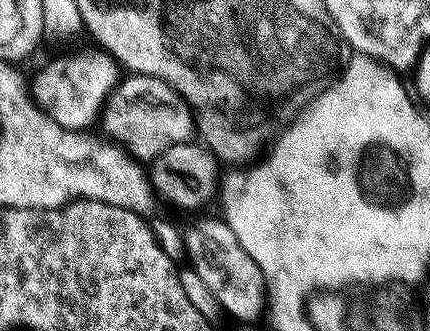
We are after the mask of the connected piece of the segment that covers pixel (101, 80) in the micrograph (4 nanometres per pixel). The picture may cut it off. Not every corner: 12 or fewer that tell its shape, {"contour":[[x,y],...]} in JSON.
{"contour":[[108,58],[47,64],[33,102],[72,131],[94,126],[119,82]]}

